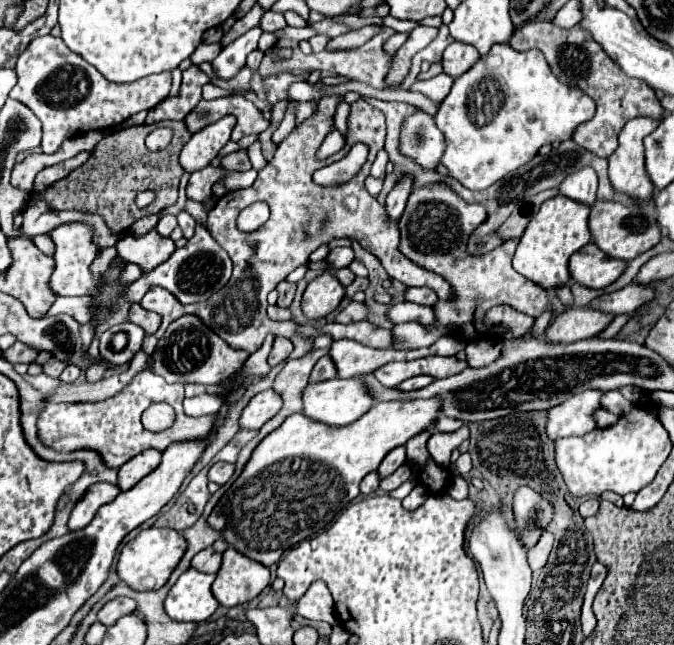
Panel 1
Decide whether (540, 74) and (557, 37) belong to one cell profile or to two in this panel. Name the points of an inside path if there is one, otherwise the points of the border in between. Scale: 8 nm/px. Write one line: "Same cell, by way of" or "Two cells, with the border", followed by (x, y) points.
Two cells, with the border (511, 45), (519, 52), (526, 52), (535, 48), (539, 49), (544, 54), (552, 73), (560, 81), (578, 87)

